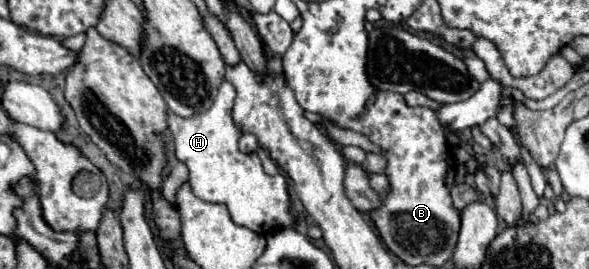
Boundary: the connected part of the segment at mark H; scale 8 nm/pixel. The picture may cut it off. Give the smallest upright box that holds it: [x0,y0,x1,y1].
[167,82,293,236]

